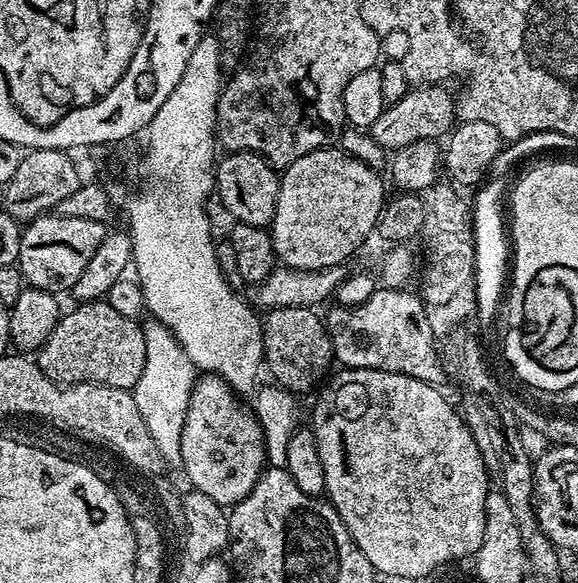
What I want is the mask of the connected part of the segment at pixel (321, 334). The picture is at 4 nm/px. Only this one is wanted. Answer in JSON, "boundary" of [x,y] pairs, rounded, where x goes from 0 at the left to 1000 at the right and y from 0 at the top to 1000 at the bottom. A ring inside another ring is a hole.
{"boundary":[[[538,527],[465,528],[453,544],[458,569],[458,624],[486,666],[512,678],[536,669],[564,640],[564,630],[576,624],[574,583],[562,549]]]}

